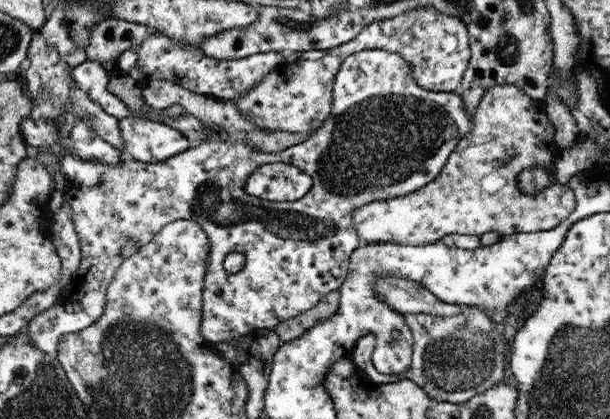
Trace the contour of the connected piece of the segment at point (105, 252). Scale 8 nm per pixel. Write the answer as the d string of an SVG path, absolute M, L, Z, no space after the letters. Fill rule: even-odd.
M365 50L350 55L341 63L340 70L338 70L338 74L336 74L335 77L332 111L330 111L328 119L324 121L324 125L308 137L307 141L292 145L292 147L278 151L275 154L264 153L264 151L260 153L256 151L256 149L250 149L248 143L242 141L242 139L239 141L214 141L208 139L197 145L193 145L193 147L190 147L180 154L174 155L174 157L170 157L158 163L144 163L138 161L128 152L122 152L122 157L120 157L122 158L122 165L120 165L120 167L112 167L112 165L106 165L106 163L100 163L100 161L86 161L86 159L76 157L73 152L70 155L65 155L63 159L60 158L60 167L67 179L65 203L70 205L72 211L74 211L72 219L74 219L74 229L76 229L78 239L80 239L81 260L70 282L67 283L64 287L64 291L60 294L60 300L48 307L44 312L35 315L34 318L30 320L27 327L22 330L22 332L28 335L30 345L34 345L36 349L40 349L42 353L52 354L57 351L58 342L64 334L85 330L86 327L97 322L98 318L100 318L105 311L108 284L112 282L112 278L114 278L114 274L116 274L116 270L118 270L120 264L122 264L125 258L138 252L146 243L150 243L154 235L156 235L167 223L177 219L194 220L194 222L200 224L200 226L206 230L206 234L208 234L208 238L210 238L210 242L212 242L210 255L208 255L208 261L206 261L206 279L204 279L204 291L202 291L202 323L200 323L200 334L202 334L208 342L212 342L213 344L230 342L235 338L239 338L244 334L250 334L252 331L257 331L260 328L274 328L278 323L281 324L287 319L296 317L303 311L308 311L308 309L316 305L316 303L318 303L327 293L338 290L344 279L346 279L346 275L348 275L353 251L357 250L360 245L363 245L363 239L360 239L354 227L354 218L352 218L354 209L358 209L358 207L362 207L362 205L366 205L366 203L409 195L409 193L434 181L436 176L442 171L444 165L446 165L449 155L454 151L456 144L462 139L462 136L472 131L472 117L470 117L470 119L466 117L466 107L464 107L462 97L458 92L446 93L430 91L420 87L418 83L414 82L412 66L410 66L408 61L405 61L404 58L396 53L390 53L383 50ZM277 163L291 163L301 168L304 173L307 173L312 180L314 180L312 188L309 189L304 197L296 201L273 202L245 193L246 179L248 179L256 169L264 164ZM229 253L243 253L245 255L246 264L242 268L242 271L238 271L238 273L226 272L223 261Z

